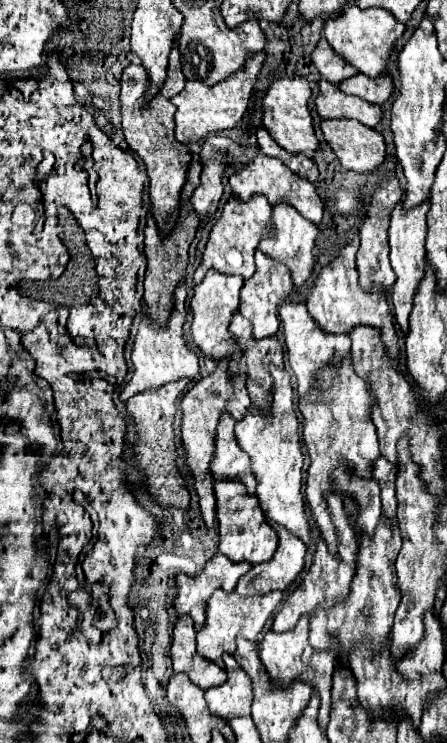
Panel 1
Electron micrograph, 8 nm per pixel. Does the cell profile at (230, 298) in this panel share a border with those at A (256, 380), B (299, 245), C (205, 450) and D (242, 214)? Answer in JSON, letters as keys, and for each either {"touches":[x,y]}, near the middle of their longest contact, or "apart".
{"A":{"touches":[234,337]},"B":"apart","C":{"touches":[228,366]},"D":{"touches":[221,273]}}

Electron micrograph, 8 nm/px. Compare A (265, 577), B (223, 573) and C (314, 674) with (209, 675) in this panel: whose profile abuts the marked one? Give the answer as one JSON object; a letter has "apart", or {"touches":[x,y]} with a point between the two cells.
{"A":"apart","B":{"touches":[191,619]},"C":"apart"}

